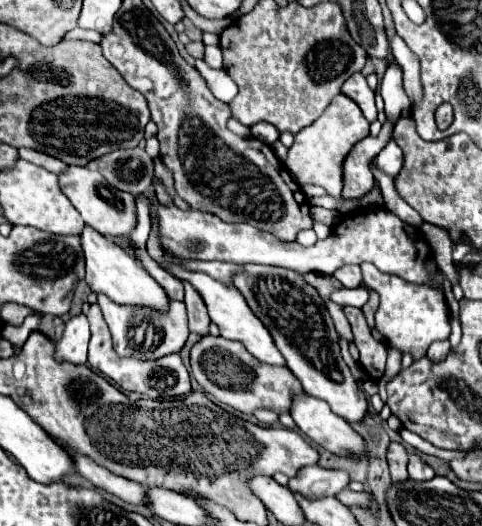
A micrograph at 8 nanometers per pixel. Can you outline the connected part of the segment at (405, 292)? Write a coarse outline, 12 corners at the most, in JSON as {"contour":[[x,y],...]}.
{"contour":[[361,265],[387,347],[427,355],[451,335],[445,293]]}

